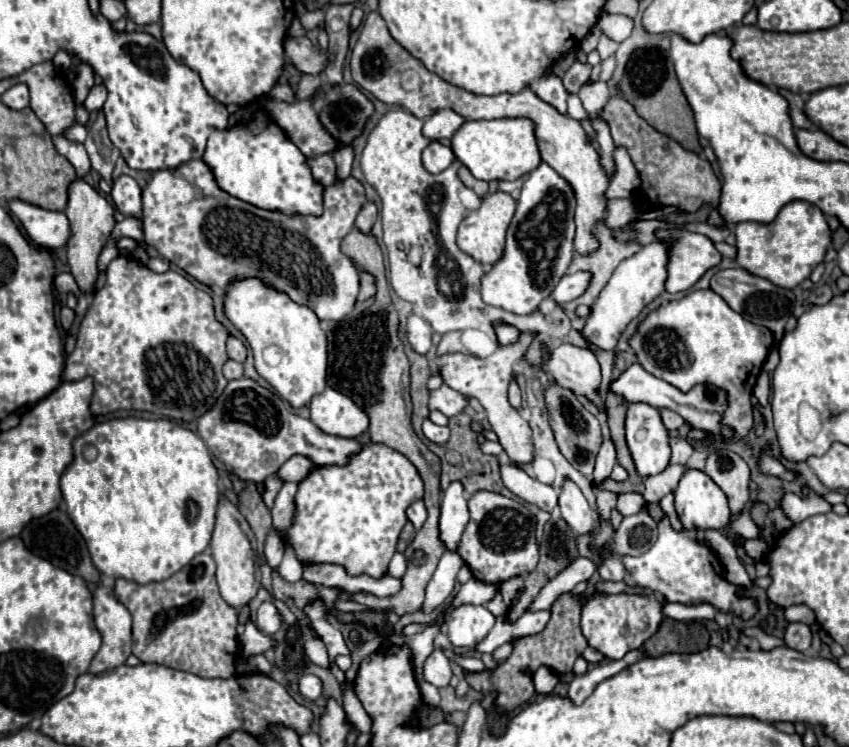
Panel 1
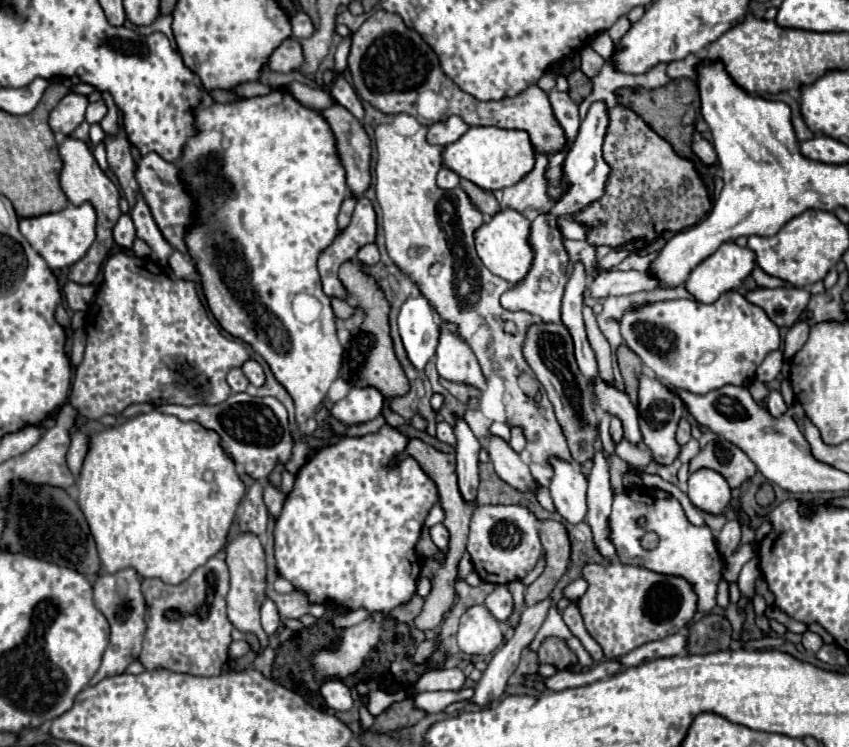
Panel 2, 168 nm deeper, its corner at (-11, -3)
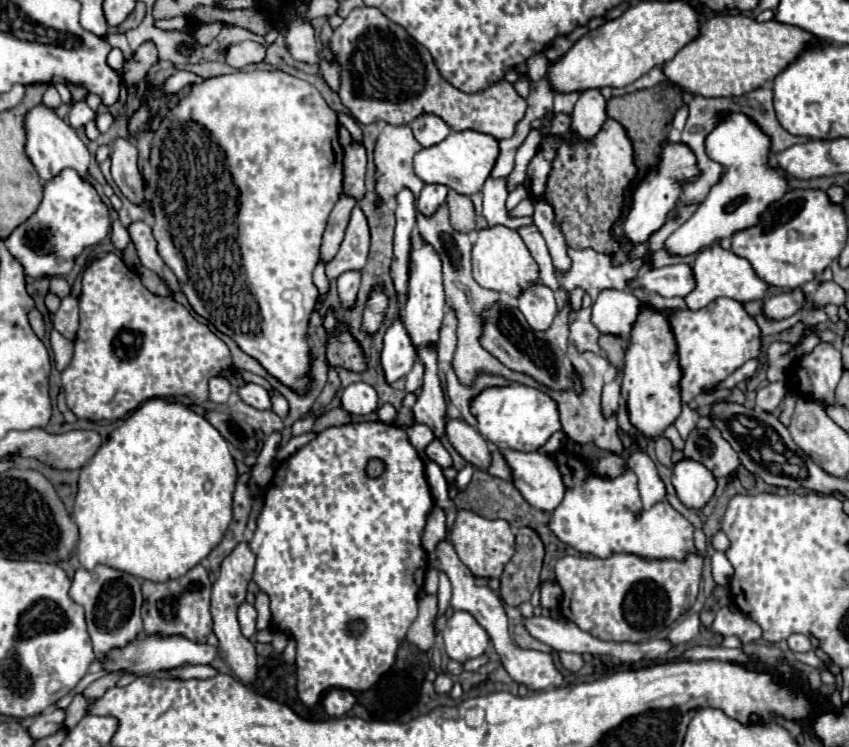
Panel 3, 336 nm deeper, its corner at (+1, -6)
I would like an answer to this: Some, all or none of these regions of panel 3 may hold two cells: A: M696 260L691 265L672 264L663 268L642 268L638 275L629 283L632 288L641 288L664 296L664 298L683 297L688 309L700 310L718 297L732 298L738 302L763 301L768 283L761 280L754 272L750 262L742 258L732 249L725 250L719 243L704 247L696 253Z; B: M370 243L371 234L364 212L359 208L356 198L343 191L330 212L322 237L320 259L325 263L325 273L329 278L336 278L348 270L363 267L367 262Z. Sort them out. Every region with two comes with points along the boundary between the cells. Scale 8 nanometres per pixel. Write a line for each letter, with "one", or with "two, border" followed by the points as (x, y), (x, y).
A: two, border (691, 265), (690, 275), (694, 280), (694, 284), (693, 288), (683, 297)
B: two, border (357, 205), (350, 212), (343, 238), (337, 250), (324, 262)

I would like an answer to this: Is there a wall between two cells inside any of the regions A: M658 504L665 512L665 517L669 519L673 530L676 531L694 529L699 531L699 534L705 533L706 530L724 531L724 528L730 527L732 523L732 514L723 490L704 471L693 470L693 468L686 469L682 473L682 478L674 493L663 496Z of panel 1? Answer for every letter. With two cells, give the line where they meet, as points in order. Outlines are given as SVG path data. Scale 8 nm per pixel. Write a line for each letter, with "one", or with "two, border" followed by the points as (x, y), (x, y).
A: two, border (674, 493), (673, 507), (678, 520), (684, 528)

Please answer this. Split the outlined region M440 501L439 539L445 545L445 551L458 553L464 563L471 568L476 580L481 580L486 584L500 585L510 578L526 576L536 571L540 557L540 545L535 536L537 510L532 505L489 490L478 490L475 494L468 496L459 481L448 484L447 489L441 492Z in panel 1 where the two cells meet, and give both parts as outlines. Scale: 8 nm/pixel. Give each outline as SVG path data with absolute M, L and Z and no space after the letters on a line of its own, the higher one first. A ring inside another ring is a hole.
M459 481L451 482L451 484L448 484L447 489L441 492L438 528L439 539L441 539L441 542L445 545L445 551L458 553L461 537L463 537L463 532L470 520L468 497Z
M489 490L468 497L470 520L458 547L458 556L471 568L473 577L486 584L500 585L510 578L536 571L540 557L537 542L537 510L520 501Z

